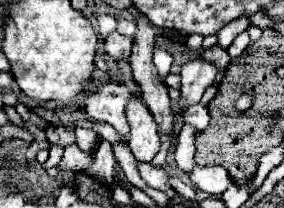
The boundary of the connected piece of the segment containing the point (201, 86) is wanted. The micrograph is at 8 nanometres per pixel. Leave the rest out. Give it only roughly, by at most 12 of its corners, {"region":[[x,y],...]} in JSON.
{"region":[[202,56],[182,66],[176,112],[200,102],[216,82],[216,66]]}

